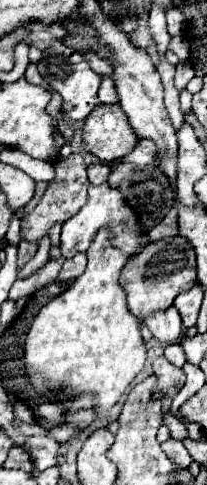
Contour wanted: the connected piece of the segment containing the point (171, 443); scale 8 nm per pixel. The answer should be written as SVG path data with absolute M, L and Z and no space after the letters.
M169 439L169 441L161 443L161 449L165 451L165 455L167 455L175 465L185 467L185 469L191 465L191 457L189 457L189 453L187 453L187 449L183 447L183 443L181 443L181 441Z

